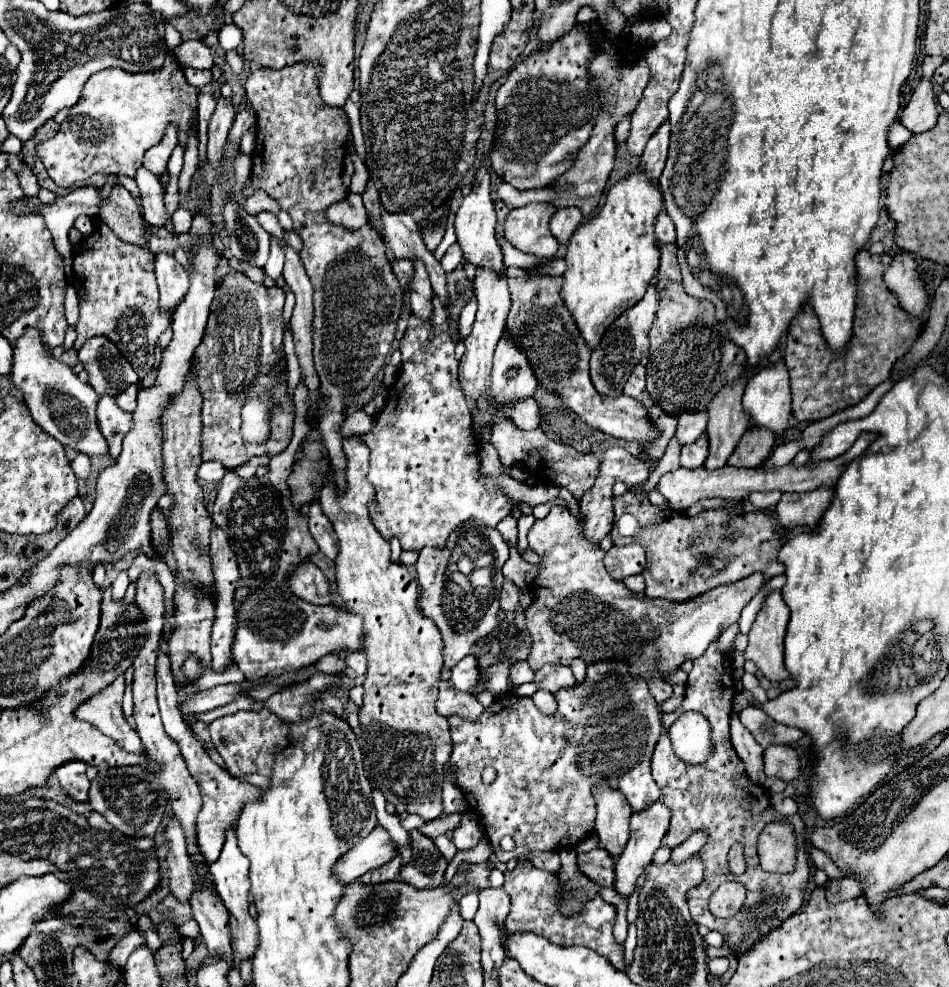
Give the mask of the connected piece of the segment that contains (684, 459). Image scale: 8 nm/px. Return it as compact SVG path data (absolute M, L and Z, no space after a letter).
M700 434L700 438L692 442L692 446L682 448L680 464L682 468L700 468L704 464L704 458L708 458L708 438Z

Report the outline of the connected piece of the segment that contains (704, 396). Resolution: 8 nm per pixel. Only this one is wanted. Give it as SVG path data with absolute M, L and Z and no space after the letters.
M660 244L658 248L660 270L656 290L660 294L660 306L652 322L652 330L648 330L650 362L646 366L646 388L664 412L678 416L682 412L706 410L714 394L724 384L732 384L740 376L746 356L744 350L728 338L724 324L716 320L714 306L708 300L698 300L684 292L676 244Z

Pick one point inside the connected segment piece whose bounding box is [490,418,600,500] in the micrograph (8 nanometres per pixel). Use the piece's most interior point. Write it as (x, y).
(563, 466)

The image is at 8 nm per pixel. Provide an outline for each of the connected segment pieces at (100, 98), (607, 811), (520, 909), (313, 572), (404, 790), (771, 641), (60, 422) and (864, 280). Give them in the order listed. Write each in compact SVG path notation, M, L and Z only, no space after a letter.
M168 52L164 66L154 72L132 74L120 68L108 68L92 74L80 102L70 108L58 134L40 142L36 154L60 188L72 188L92 174L134 178L146 150L162 140L168 124L176 126L178 144L186 148L188 136L196 128L196 114L198 88L186 82L182 66Z
M600 786L594 788L592 792L598 808L596 832L600 836L600 846L604 846L612 854L612 858L618 858L630 836L628 824L630 824L632 810L624 794L620 794L616 788Z
M520 862L512 872L506 872L506 882L504 882L506 892L512 898L512 908L506 918L506 928L510 932L516 930L532 930L538 936L548 938L550 942L556 942L558 946L586 946L598 952L600 956L608 958L616 968L624 970L624 948L614 940L612 928L616 920L616 908L604 902L600 896L594 900L586 902L582 916L574 918L564 918L558 910L556 904L556 890L560 888L558 876L548 872L548 870L538 870L530 862Z
M302 562L296 566L296 570L288 576L288 586L296 596L310 604L334 604L328 578L312 562Z
M358 436L344 440L344 452L348 458L346 480L348 488L342 496L336 494L332 478L320 492L320 506L340 538L340 552L336 558L336 590L344 600L348 612L364 618L364 648L368 656L368 670L364 680L364 706L360 708L360 726L364 736L360 738L364 770L370 782L392 804L406 804L408 814L434 820L442 814L442 784L446 780L446 768L452 754L452 738L448 720L436 712L436 690L442 670L442 638L436 624L424 618L418 610L418 582L406 566L398 566L390 560L390 544L376 532L368 514L368 500L374 496L374 486L368 482L368 446Z
M770 592L762 612L758 614L758 618L756 618L756 622L754 622L754 626L752 626L750 634L748 634L750 640L748 640L748 648L744 650L744 654L772 682L782 682L782 680L790 678L790 674L788 674L788 670L784 666L784 636L786 636L788 620L790 620L790 608L782 600L782 594L780 592Z
M36 328L28 330L14 348L14 364L10 380L22 390L24 402L30 408L32 420L52 438L88 456L108 456L108 442L96 426L96 402L100 396L90 384L78 380L70 366L50 358L48 346Z
M860 250L856 254L856 316L852 338L842 352L834 352L830 350L830 346L826 346L826 340L820 334L820 322L812 306L804 304L800 314L792 320L788 328L784 362L790 370L792 414L798 422L816 422L844 408L856 406L872 392L874 386L888 380L894 362L910 350L910 346L922 332L922 322L904 312L896 302L896 296L884 286L882 274L888 264L890 256L874 256L868 250Z

